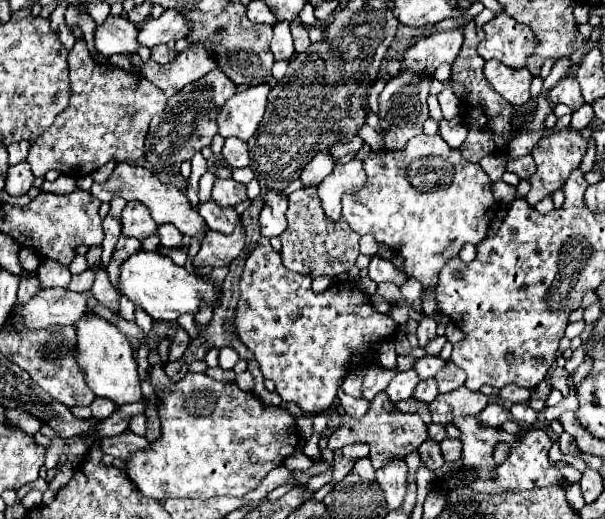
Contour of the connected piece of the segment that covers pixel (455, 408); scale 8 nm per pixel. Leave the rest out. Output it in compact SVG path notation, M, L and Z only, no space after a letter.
M460 387L456 391L438 395L434 399L434 403L430 403L432 423L438 423L438 425L446 427L458 415L478 415L486 405L488 405L486 395L482 395L480 391L474 393L466 387Z

